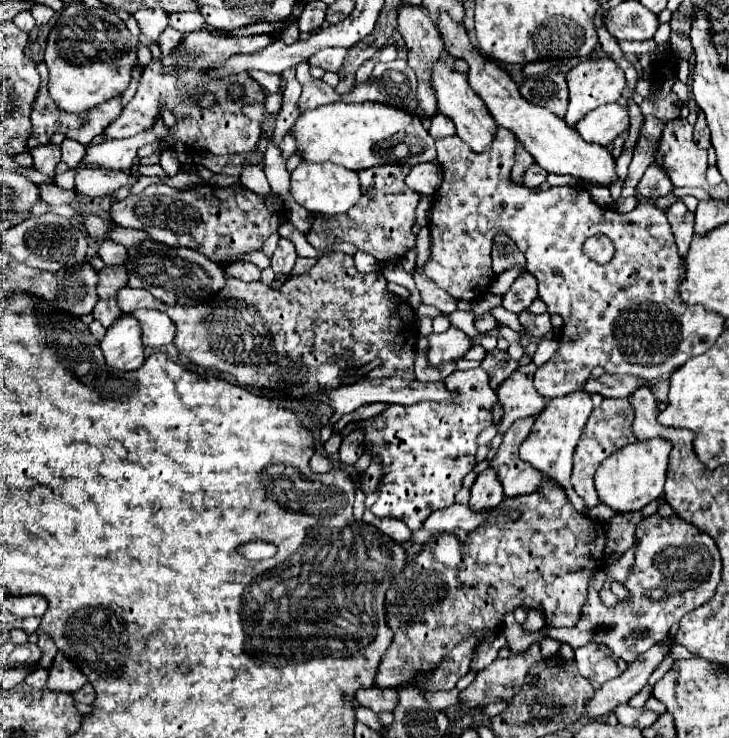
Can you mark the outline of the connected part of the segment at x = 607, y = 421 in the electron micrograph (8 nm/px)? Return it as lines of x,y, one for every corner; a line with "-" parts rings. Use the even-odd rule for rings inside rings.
604,399
604,403
592,411
592,415
590,415
590,419
582,431
576,453
574,453
574,473
572,473
574,491
584,499
584,503
588,507
594,507
600,503
596,489
594,489
596,467
614,451
622,449
624,445
638,441
636,435
632,433
632,419
634,419
634,411
626,399
622,399
622,401
620,399

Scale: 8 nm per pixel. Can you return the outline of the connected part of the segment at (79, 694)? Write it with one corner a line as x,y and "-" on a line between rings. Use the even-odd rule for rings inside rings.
86,683
80,691
76,691
74,695
72,695
78,703
92,703
94,699
96,699
96,691
90,687
90,683

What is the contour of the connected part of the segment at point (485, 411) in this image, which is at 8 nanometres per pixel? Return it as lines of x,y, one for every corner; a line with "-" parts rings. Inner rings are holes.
478,367
470,371
454,371
446,377
446,387
456,389
460,393
458,401
442,401
442,403
430,403
422,401
412,407
400,407
390,405
384,413
360,421
350,423
342,433
350,433
354,427
360,427
364,431
364,443
366,449
372,451
372,455
378,455
384,463
384,485
380,487
380,499
372,505
372,513
378,517
394,517
404,521
410,529
420,529
424,525
424,519
432,515
436,509
444,509
454,503
456,491
462,487
462,479
476,467
476,451
478,451
478,435
492,425
492,405
496,403
496,389
490,387
488,375

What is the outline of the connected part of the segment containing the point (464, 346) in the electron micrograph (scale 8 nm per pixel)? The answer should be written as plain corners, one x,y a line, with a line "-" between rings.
450,327
446,333
430,333
426,335
426,339
430,345
426,349
426,359
428,359
428,365
432,367
458,361
472,347
472,341
468,339
468,335
454,327

